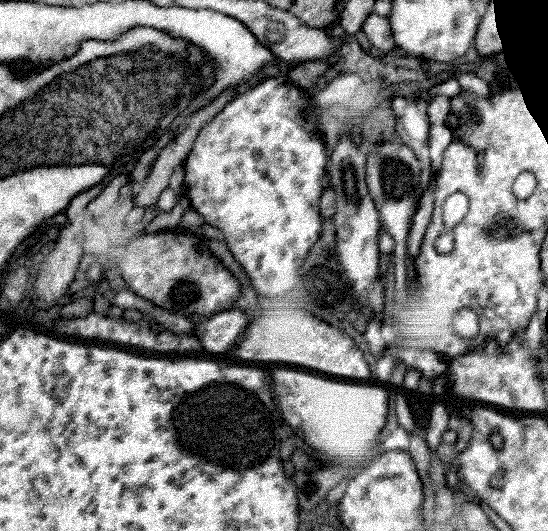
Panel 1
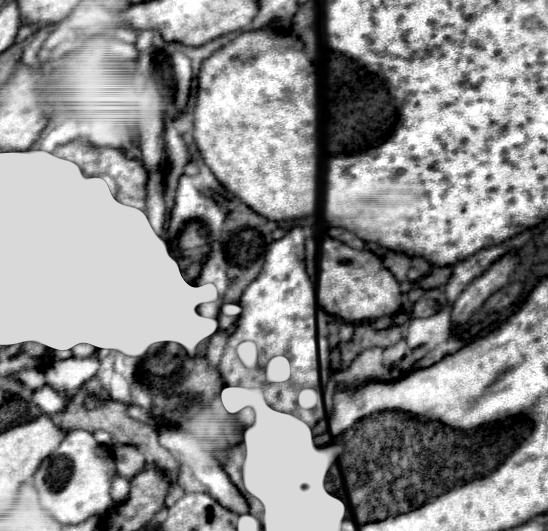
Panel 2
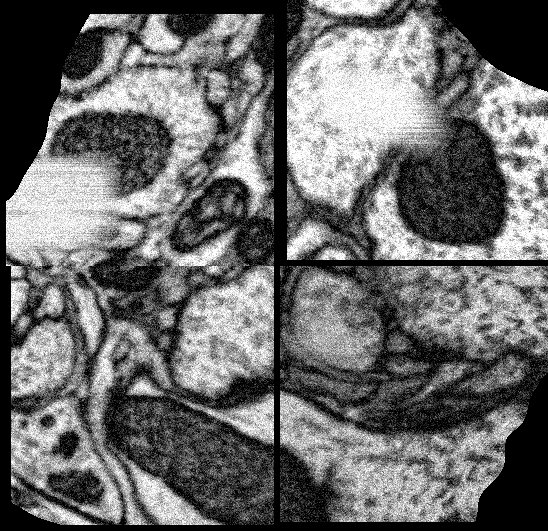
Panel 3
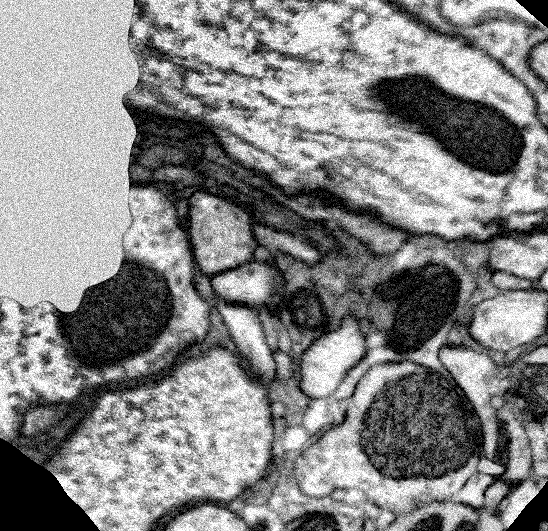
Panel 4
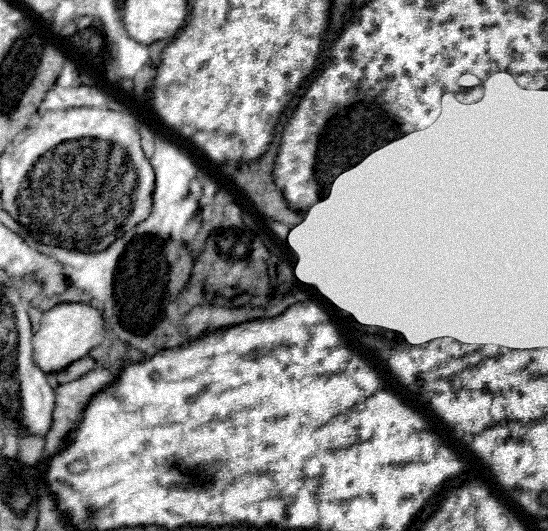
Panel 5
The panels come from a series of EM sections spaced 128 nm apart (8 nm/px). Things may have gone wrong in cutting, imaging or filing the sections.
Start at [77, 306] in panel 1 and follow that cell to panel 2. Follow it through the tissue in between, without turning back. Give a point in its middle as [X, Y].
[439, 276]

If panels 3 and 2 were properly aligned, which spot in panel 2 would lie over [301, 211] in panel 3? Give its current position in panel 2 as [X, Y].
[270, 218]

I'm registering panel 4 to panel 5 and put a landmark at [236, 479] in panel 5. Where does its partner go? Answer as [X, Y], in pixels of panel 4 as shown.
[457, 115]

